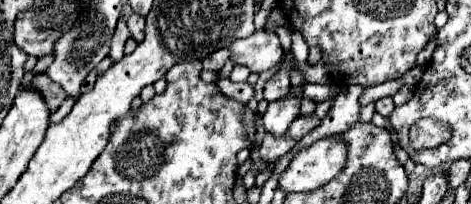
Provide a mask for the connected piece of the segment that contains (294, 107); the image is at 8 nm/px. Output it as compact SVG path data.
M292 87L286 99L280 101L272 101L266 109L266 113L262 115L262 123L266 133L270 133L272 137L282 137L288 129L288 125L298 117L298 109L300 109L300 101L290 99L294 95L298 95L302 87Z

